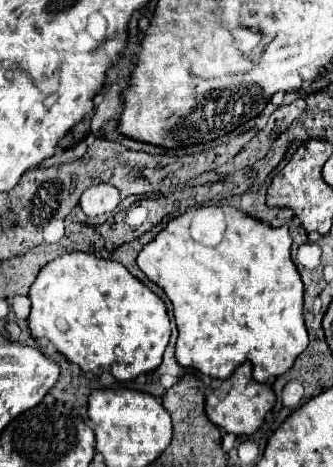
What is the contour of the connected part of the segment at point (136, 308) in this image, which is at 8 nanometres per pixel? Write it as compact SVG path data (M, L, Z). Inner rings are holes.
M68 252L48 262L36 276L30 288L32 312L28 316L30 332L36 340L52 342L60 354L78 364L84 372L100 376L104 370L116 380L132 380L160 366L164 348L170 338L170 318L166 304L134 278L122 264L98 258L88 252Z

